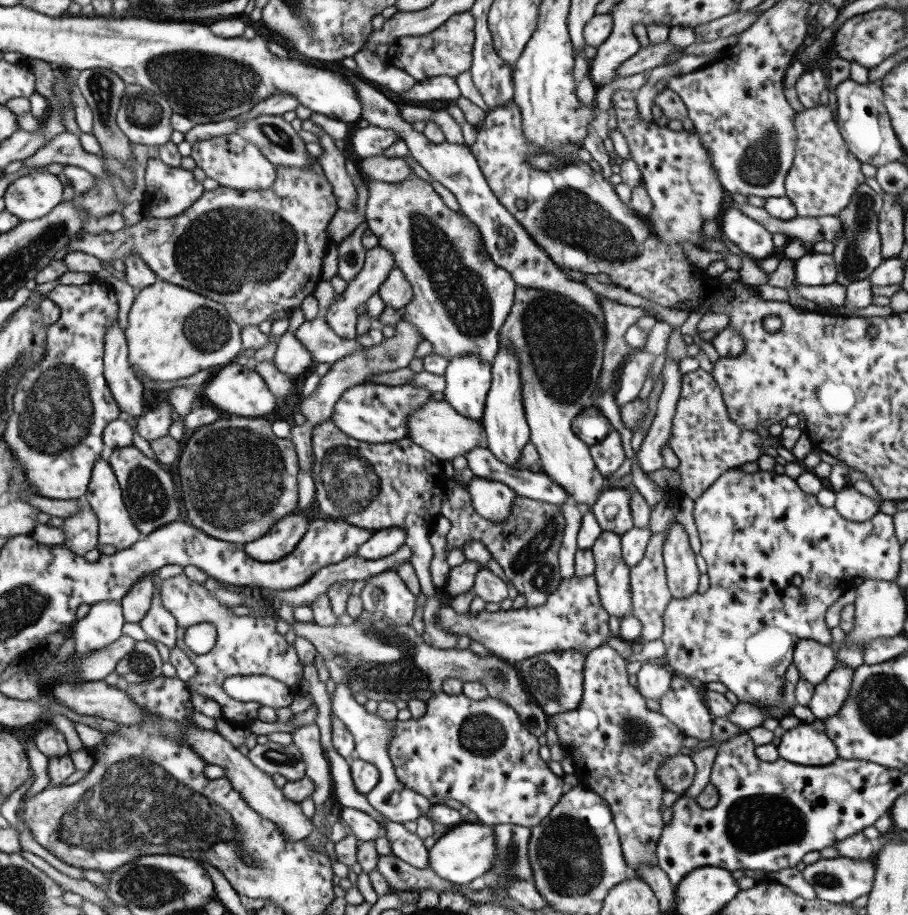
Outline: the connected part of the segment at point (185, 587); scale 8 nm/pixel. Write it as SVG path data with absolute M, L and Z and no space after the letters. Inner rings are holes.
M177 574L171 578L161 579L159 586L160 606L171 614L176 627L176 641L174 646L183 651L189 661L195 665L195 676L185 683L185 687L192 695L213 699L220 706L221 716L236 725L246 726L256 719L259 703L235 702L227 697L222 690L225 678L236 675L269 676L283 685L294 689L302 678L302 665L291 643L283 639L283 635L276 633L274 618L250 618L249 616L235 616L232 609L219 604L209 590L203 588L199 582L193 582L185 574ZM196 623L210 623L217 632L213 648L205 654L195 654L183 644L184 632Z

